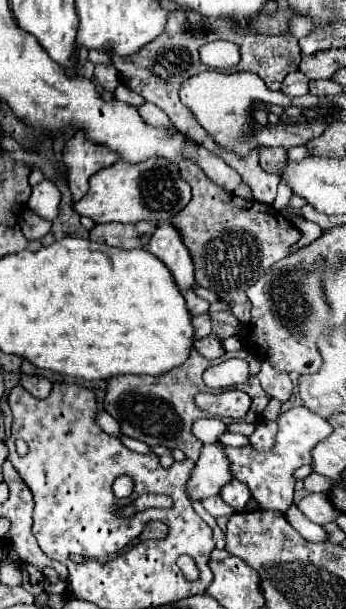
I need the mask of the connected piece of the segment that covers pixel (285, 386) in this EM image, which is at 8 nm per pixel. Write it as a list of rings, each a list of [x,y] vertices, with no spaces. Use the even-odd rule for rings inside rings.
[[[265,358],[263,360],[263,366],[261,366],[261,372],[257,374],[263,390],[271,396],[271,398],[277,398],[279,402],[287,402],[291,392],[293,392],[293,384],[289,380],[287,374],[281,374],[281,372],[275,372],[271,368],[271,362]]]

